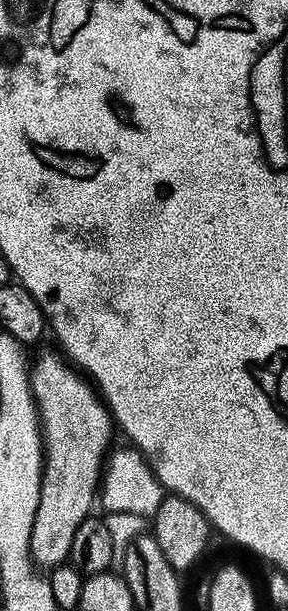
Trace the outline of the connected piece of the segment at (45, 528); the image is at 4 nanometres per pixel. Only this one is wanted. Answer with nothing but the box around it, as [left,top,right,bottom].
[29,354,113,569]

